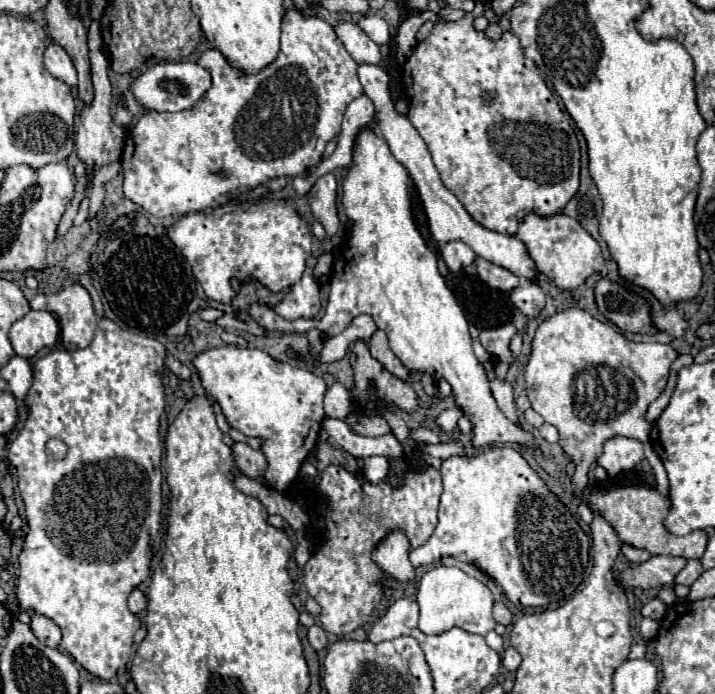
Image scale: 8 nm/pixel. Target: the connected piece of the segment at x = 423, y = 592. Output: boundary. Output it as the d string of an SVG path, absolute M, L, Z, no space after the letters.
M438 566L430 568L416 592L416 602L420 606L420 622L418 628L424 634L442 634L450 628L462 628L470 634L480 634L486 636L490 630L494 630L496 622L492 618L492 592L488 586L484 586L480 580L464 574L460 568L448 568L448 566Z

